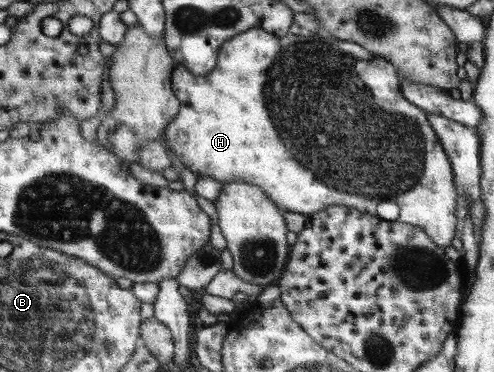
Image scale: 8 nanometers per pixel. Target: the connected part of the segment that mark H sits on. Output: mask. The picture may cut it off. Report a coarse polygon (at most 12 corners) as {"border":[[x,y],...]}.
{"border":[[323,33],[181,65],[163,134],[279,209],[437,245],[454,167],[389,61]]}

